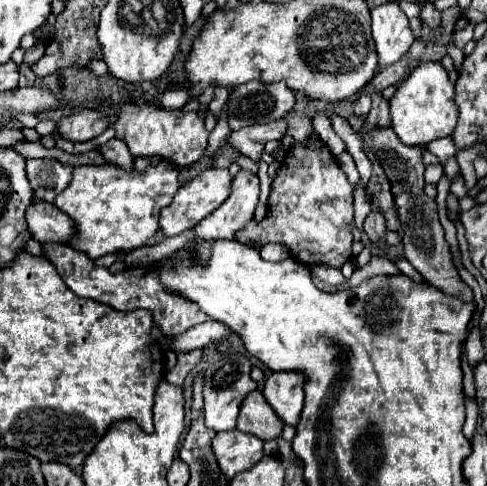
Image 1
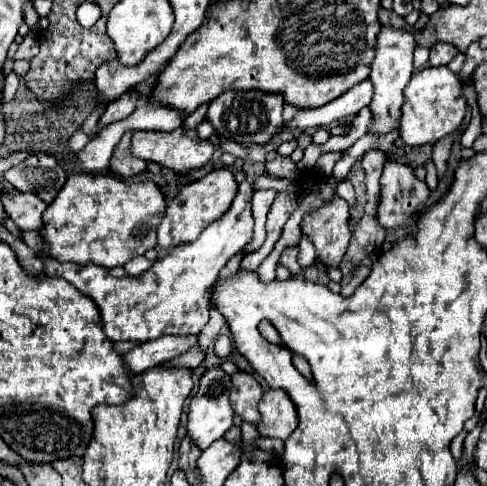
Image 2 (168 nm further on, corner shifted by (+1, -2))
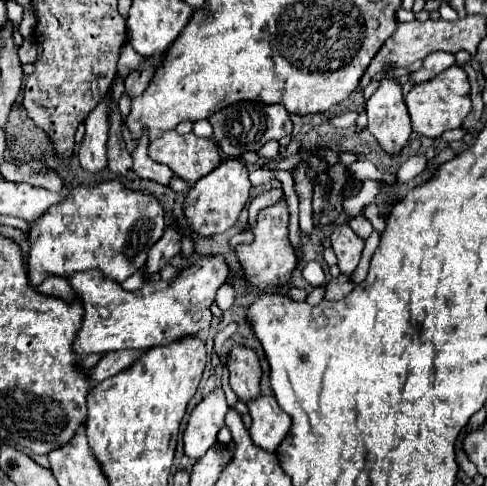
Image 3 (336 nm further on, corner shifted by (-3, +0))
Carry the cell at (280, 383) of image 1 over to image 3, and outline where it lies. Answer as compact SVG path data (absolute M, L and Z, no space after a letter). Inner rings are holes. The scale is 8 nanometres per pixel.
M261 396L251 402L247 402L249 414L253 418L253 424L249 428L251 440L255 446L275 452L281 440L287 436L291 420L289 416L281 410L277 400L273 396Z

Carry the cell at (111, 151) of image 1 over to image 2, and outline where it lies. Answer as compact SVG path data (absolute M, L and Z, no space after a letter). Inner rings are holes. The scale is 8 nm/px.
M119 144L111 156L109 168L121 176L135 176L147 168L147 162L135 158L123 144Z

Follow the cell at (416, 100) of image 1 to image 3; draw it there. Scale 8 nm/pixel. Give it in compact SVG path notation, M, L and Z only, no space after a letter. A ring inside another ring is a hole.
M455 64L447 70L443 70L441 74L437 74L435 78L413 86L413 90L405 96L405 104L411 114L413 132L417 132L421 136L439 138L445 130L459 128L463 118L471 110L471 86L469 86L465 70Z

